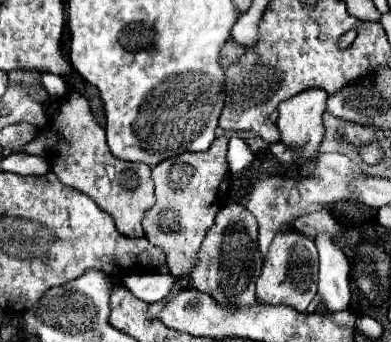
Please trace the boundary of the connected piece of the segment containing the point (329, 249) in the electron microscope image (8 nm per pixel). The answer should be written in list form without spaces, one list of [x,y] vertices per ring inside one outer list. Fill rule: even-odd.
[[[316,235],[314,241],[320,253],[318,295],[330,313],[344,311],[350,305],[350,263],[328,235]]]

